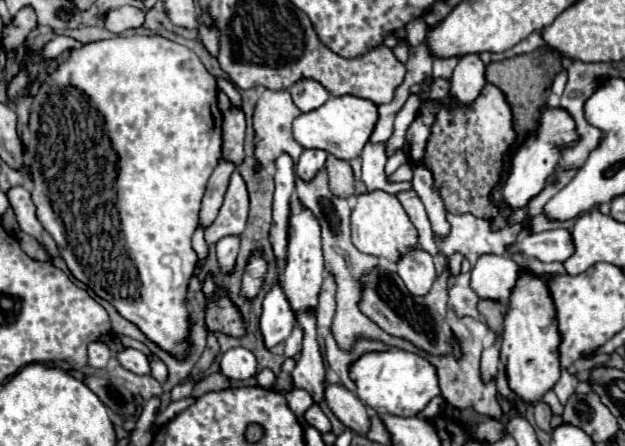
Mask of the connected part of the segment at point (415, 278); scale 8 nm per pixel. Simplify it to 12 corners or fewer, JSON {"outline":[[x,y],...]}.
{"outline":[[421,247],[399,257],[397,275],[413,295],[427,295],[437,275]]}

